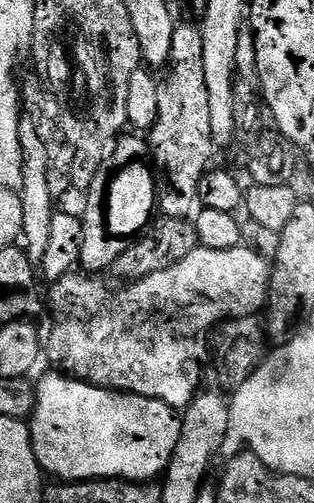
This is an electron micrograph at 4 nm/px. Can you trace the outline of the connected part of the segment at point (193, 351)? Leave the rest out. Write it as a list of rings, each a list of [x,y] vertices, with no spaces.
[[[198,246],[190,254],[186,254],[186,258],[182,258],[182,262],[178,262],[177,264],[175,264],[174,266],[170,266],[166,270],[158,270],[154,274],[142,277],[142,279],[140,280],[131,281],[131,283],[127,285],[129,287],[128,289],[120,288],[117,290],[117,292],[115,292],[115,290],[112,289],[106,281],[100,280],[104,278],[97,278],[92,274],[79,274],[80,276],[76,275],[77,274],[66,275],[61,278],[61,280],[51,285],[50,290],[52,290],[52,321],[49,322],[48,329],[45,327],[42,332],[42,348],[46,353],[46,360],[48,356],[48,360],[50,363],[52,363],[52,366],[55,366],[57,369],[59,369],[61,373],[67,374],[78,380],[82,380],[86,384],[96,384],[99,388],[111,388],[117,392],[132,392],[135,396],[146,396],[151,400],[161,400],[162,402],[166,402],[174,410],[184,410],[188,407],[191,401],[195,399],[197,393],[199,393],[202,388],[202,385],[200,385],[200,375],[202,375],[204,372],[204,359],[206,359],[208,356],[208,340],[206,337],[204,337],[204,335],[206,335],[207,332],[210,331],[216,323],[217,327],[217,325],[219,325],[221,322],[233,316],[251,316],[257,311],[257,309],[261,307],[261,305],[265,303],[266,297],[268,295],[268,281],[270,279],[270,260],[269,257],[263,256],[261,252],[256,252],[252,248],[245,248],[243,246],[231,248],[230,250],[216,250]]]

